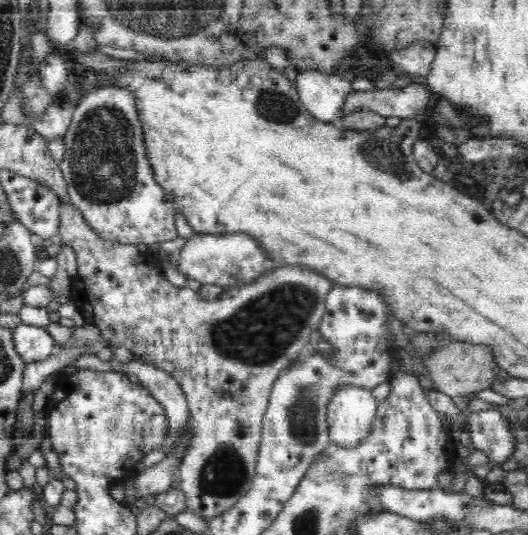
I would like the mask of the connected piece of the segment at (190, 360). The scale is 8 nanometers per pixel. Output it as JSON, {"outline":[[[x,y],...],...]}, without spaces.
{"outline":[[[69,202],[60,203],[60,226],[55,240],[60,244],[69,246],[75,252],[78,268],[73,280],[71,299],[80,308],[85,323],[95,326],[101,331],[100,344],[112,343],[115,347],[125,347],[136,357],[142,357],[144,361],[153,363],[157,369],[166,371],[171,377],[175,378],[175,381],[179,382],[180,389],[183,390],[190,411],[188,423],[191,439],[189,439],[188,451],[183,457],[177,475],[179,477],[178,488],[185,494],[185,510],[207,519],[225,514],[239,499],[243,498],[243,495],[247,495],[251,490],[258,465],[260,443],[262,442],[263,418],[270,403],[270,393],[273,384],[281,371],[289,368],[293,361],[297,359],[301,349],[310,350],[313,330],[318,329],[321,325],[323,314],[325,314],[325,295],[330,293],[333,287],[335,287],[335,283],[333,280],[323,276],[321,272],[315,272],[311,267],[281,264],[278,270],[264,273],[251,283],[238,285],[235,289],[224,289],[218,298],[206,300],[197,291],[191,290],[186,286],[177,287],[165,279],[160,268],[151,267],[143,261],[135,245],[117,246],[115,243],[104,241],[96,233],[92,233],[90,227],[84,223],[83,216],[79,213],[79,210],[73,204],[69,204]]]}

